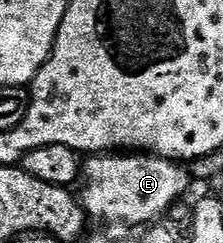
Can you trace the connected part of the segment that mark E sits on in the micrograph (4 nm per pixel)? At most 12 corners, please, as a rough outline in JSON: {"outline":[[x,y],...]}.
{"outline":[[145,152],[87,157],[91,219],[142,227],[192,183]]}

